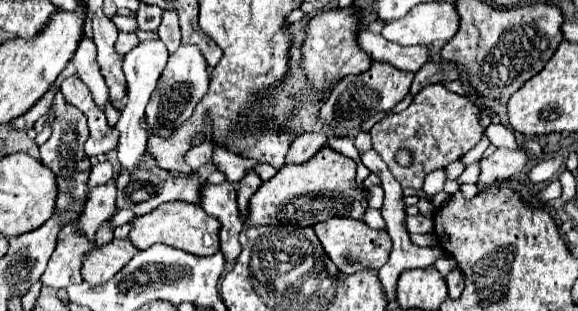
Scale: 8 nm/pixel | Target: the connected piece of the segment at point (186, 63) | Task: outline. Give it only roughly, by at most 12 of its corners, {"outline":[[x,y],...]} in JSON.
{"outline":[[197,45],[169,55],[145,109],[149,127],[179,127],[209,91]]}

